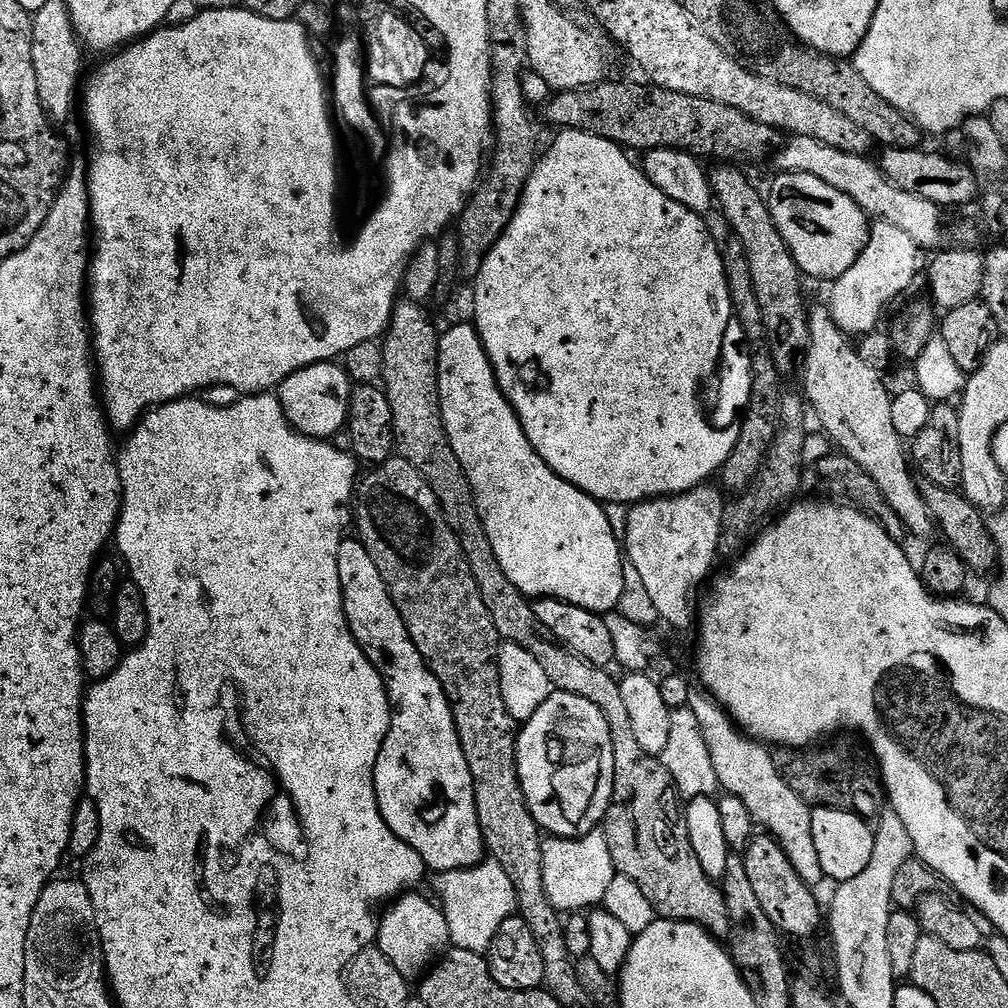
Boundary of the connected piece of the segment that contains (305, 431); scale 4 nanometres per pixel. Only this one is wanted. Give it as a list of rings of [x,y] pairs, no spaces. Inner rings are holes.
[[[336,362],[311,364],[287,376],[278,386],[280,405],[284,408],[290,426],[304,436],[315,440],[331,441],[341,435],[348,419],[348,399],[354,385],[347,372]]]

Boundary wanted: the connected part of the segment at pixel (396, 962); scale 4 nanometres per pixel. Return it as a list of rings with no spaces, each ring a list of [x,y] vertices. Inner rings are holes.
[[[401,894],[383,909],[376,929],[375,947],[379,948],[382,954],[386,954],[386,958],[390,958],[394,970],[398,970],[398,974],[402,974],[405,980],[416,982],[448,951],[454,940],[454,928],[448,925],[447,918],[426,897],[412,895],[416,894]]]

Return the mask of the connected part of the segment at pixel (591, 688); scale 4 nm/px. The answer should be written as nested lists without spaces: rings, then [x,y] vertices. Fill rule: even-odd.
[[[407,298],[401,299],[393,307],[388,331],[382,337],[384,350],[382,384],[388,393],[390,402],[395,451],[406,462],[410,462],[410,466],[414,466],[414,470],[418,470],[418,474],[422,474],[422,478],[426,478],[430,490],[434,490],[442,514],[462,546],[464,557],[470,566],[470,574],[474,574],[474,582],[478,582],[478,594],[482,594],[482,602],[486,602],[486,610],[490,610],[490,618],[498,630],[501,641],[515,642],[518,646],[530,650],[530,654],[534,654],[534,658],[538,658],[538,666],[542,666],[542,671],[545,672],[546,678],[550,678],[555,691],[578,694],[578,698],[586,698],[586,702],[594,702],[602,710],[602,714],[606,718],[606,726],[610,726],[610,738],[614,746],[614,794],[612,795],[612,805],[604,815],[602,825],[606,846],[610,846],[613,869],[619,875],[634,878],[634,882],[638,882],[642,894],[646,894],[646,898],[650,898],[659,919],[685,920],[688,924],[696,924],[700,928],[708,929],[717,938],[727,937],[730,925],[724,895],[720,893],[719,883],[708,877],[710,872],[705,861],[700,860],[698,854],[694,854],[694,846],[690,846],[690,834],[684,821],[682,797],[676,790],[676,783],[670,770],[664,765],[661,757],[646,754],[646,750],[642,750],[642,745],[638,743],[638,738],[634,734],[634,725],[631,724],[630,714],[626,710],[626,702],[622,698],[620,680],[617,677],[612,677],[608,668],[599,668],[578,658],[573,652],[542,634],[541,629],[537,627],[535,616],[532,615],[531,607],[526,603],[525,596],[518,590],[518,586],[514,586],[514,582],[510,582],[510,578],[506,578],[502,566],[498,566],[498,558],[494,558],[494,550],[486,538],[480,515],[476,509],[472,487],[462,470],[462,462],[458,462],[458,454],[454,454],[454,450],[450,446],[446,426],[442,422],[440,387],[438,386],[438,350],[440,349],[441,333],[436,332],[432,320],[424,308],[427,307],[423,303]]]

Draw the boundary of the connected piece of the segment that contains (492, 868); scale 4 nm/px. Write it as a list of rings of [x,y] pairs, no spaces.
[[[488,858],[470,869],[451,873],[450,880],[457,894],[464,896],[464,925],[458,928],[459,947],[487,953],[498,926],[502,926],[502,922],[513,916],[518,908],[516,892],[510,878],[506,878],[506,870],[502,870],[496,860]]]

